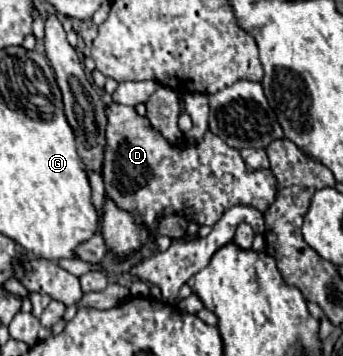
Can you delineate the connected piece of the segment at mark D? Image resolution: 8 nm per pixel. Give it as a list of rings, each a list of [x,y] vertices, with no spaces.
[[[112,102],[106,108],[106,116],[108,116],[108,126],[106,126],[106,150],[104,150],[104,170],[102,170],[102,178],[104,178],[104,186],[106,186],[106,196],[112,198],[120,208],[128,210],[134,214],[134,218],[138,222],[142,222],[148,228],[156,228],[156,218],[160,214],[166,212],[174,212],[176,208],[184,214],[186,218],[190,218],[192,214],[196,214],[196,222],[198,224],[206,224],[206,226],[214,226],[222,212],[236,206],[236,204],[246,204],[246,206],[254,206],[260,212],[266,212],[266,208],[274,202],[276,196],[276,180],[272,176],[270,170],[248,170],[240,152],[236,148],[226,146],[226,142],[222,142],[216,134],[212,134],[210,130],[206,132],[204,140],[200,144],[196,144],[194,148],[186,148],[186,146],[172,146],[168,144],[148,122],[148,118],[138,116],[134,108],[130,106],[122,106]]]

